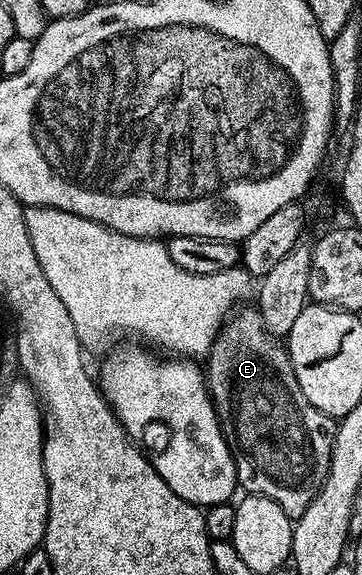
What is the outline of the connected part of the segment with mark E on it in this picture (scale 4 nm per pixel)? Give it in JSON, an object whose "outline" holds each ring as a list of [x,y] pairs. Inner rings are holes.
{"outline":[[[242,305],[222,322],[208,354],[204,355],[203,373],[209,399],[213,402],[229,451],[233,454],[238,487],[249,494],[275,500],[288,518],[296,520],[320,492],[328,476],[335,422],[311,405],[307,396],[303,396],[295,380],[289,351],[277,342],[280,341],[263,324],[261,313],[252,305]]]}

